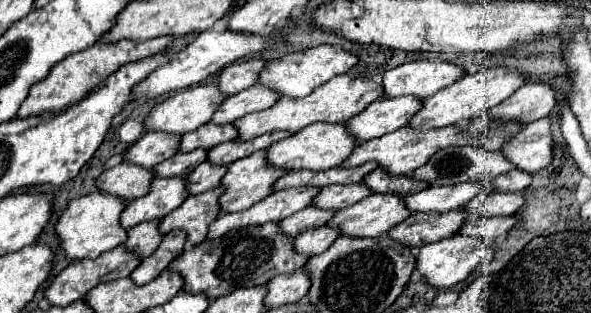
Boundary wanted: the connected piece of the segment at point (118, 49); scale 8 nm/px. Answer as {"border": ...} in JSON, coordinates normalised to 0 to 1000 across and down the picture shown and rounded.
{"border":[[[266,118],[266,125],[252,125],[252,131],[212,125],[205,137],[181,137],[181,144],[161,137],[154,157],[134,163],[134,169],[107,188],[100,208],[93,208],[93,220],[86,220],[86,233],[76,259],[59,265],[52,278],[46,323],[39,323],[29,374],[52,374],[52,367],[66,367],[73,355],[100,355],[107,342],[117,342],[117,335],[137,323],[154,284],[161,284],[168,265],[174,265],[201,214],[239,195],[255,176],[266,176],[272,163],[283,163],[293,131],[296,131],[296,118]]]}

